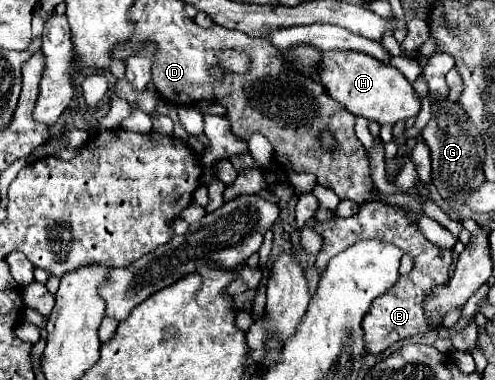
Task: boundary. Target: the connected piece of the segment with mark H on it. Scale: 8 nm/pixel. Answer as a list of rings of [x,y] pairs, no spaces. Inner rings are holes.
[[[326,51],[326,57],[322,57],[322,67],[324,71],[320,81],[324,83],[328,95],[354,115],[362,115],[378,125],[396,125],[398,121],[414,119],[420,113],[422,101],[416,95],[414,85],[388,63],[382,65],[364,53]]]

